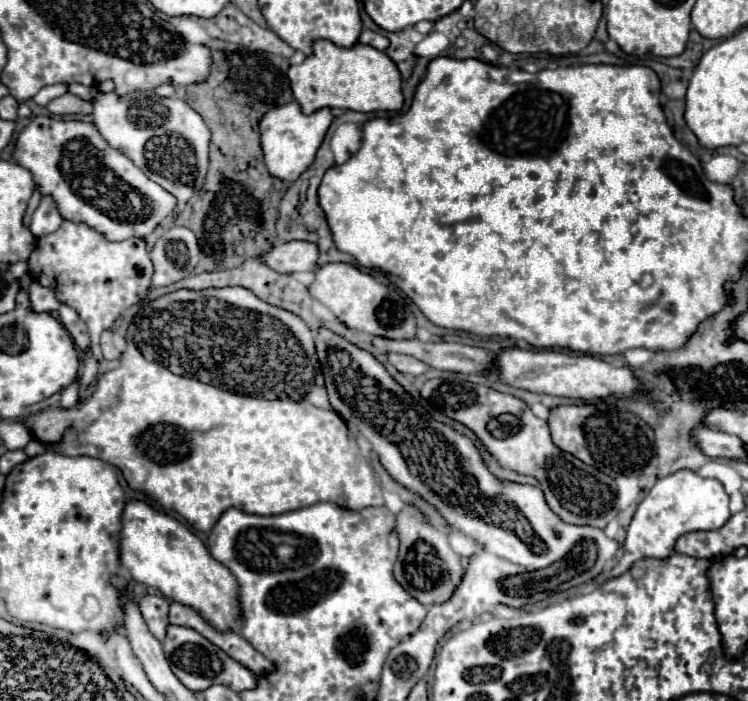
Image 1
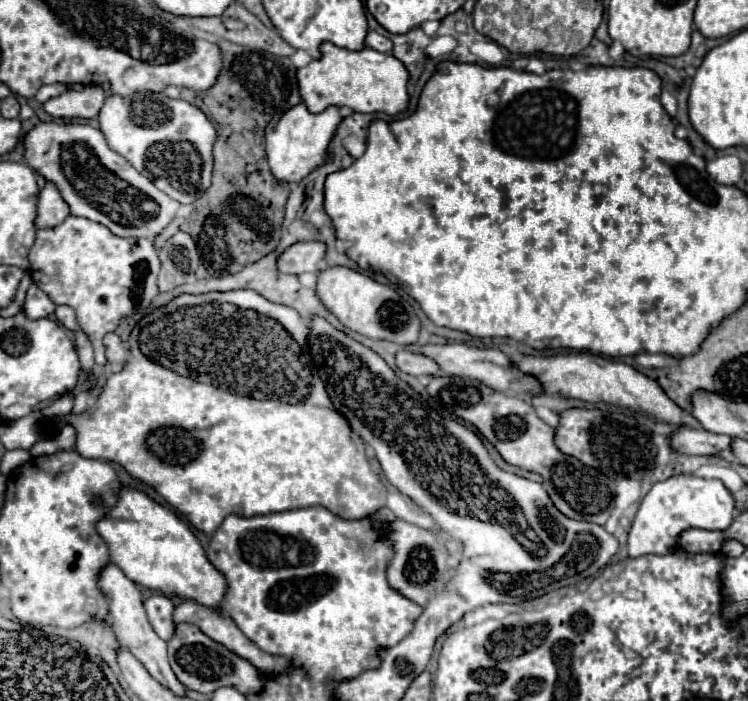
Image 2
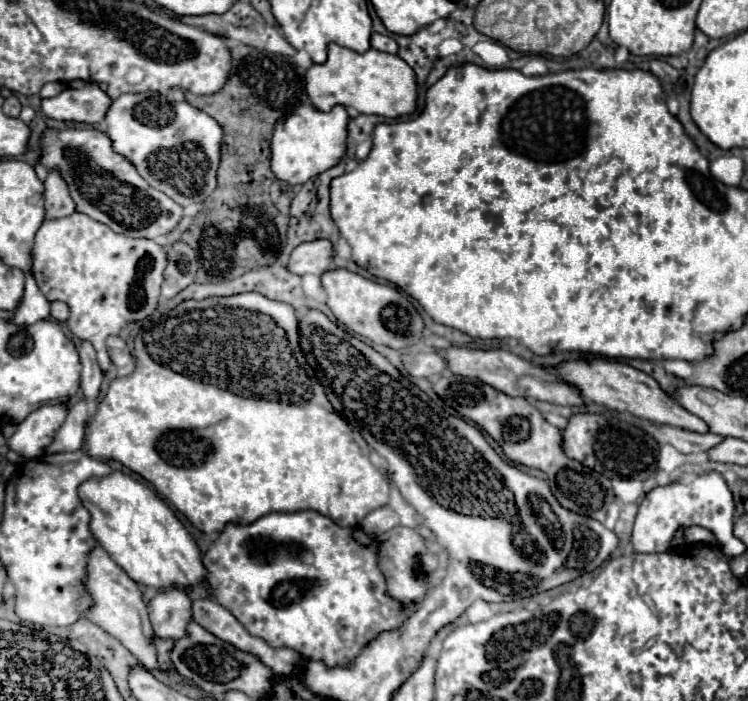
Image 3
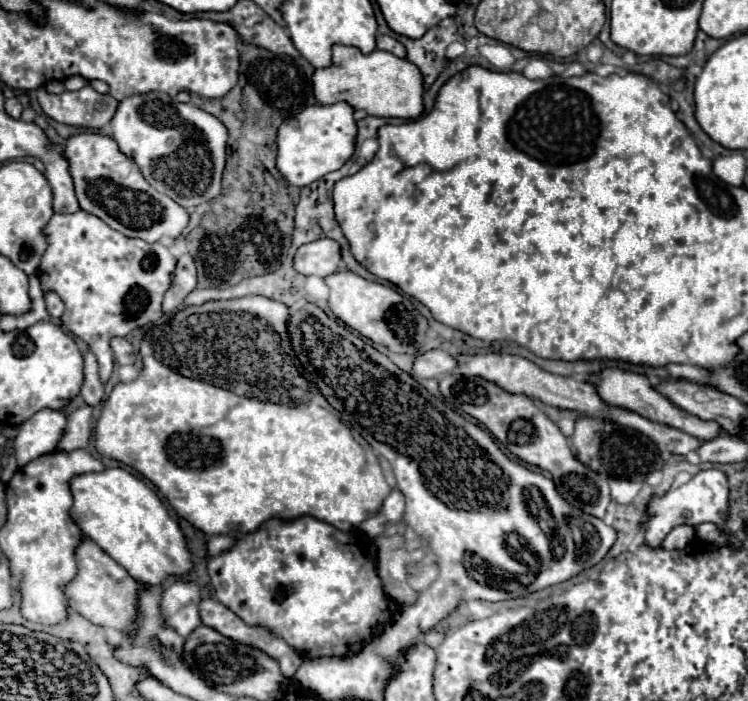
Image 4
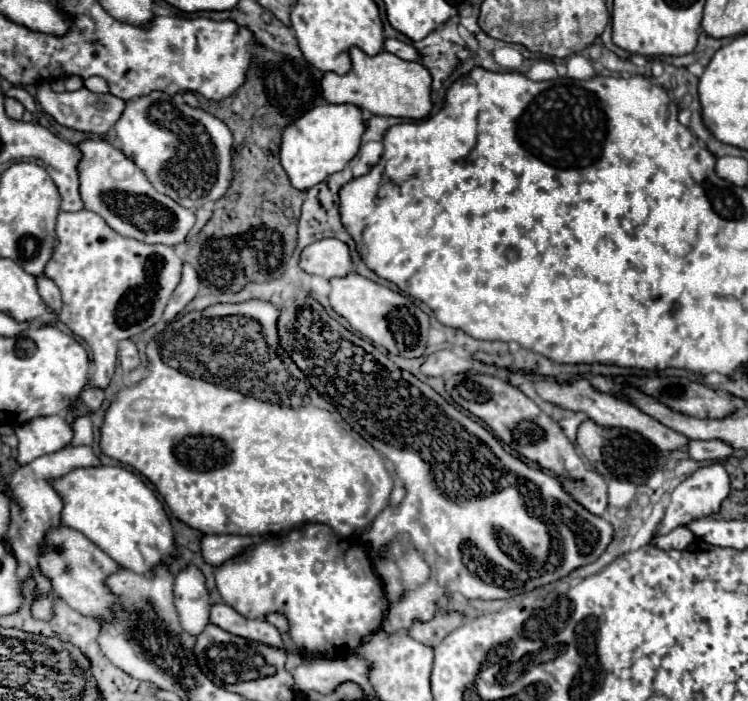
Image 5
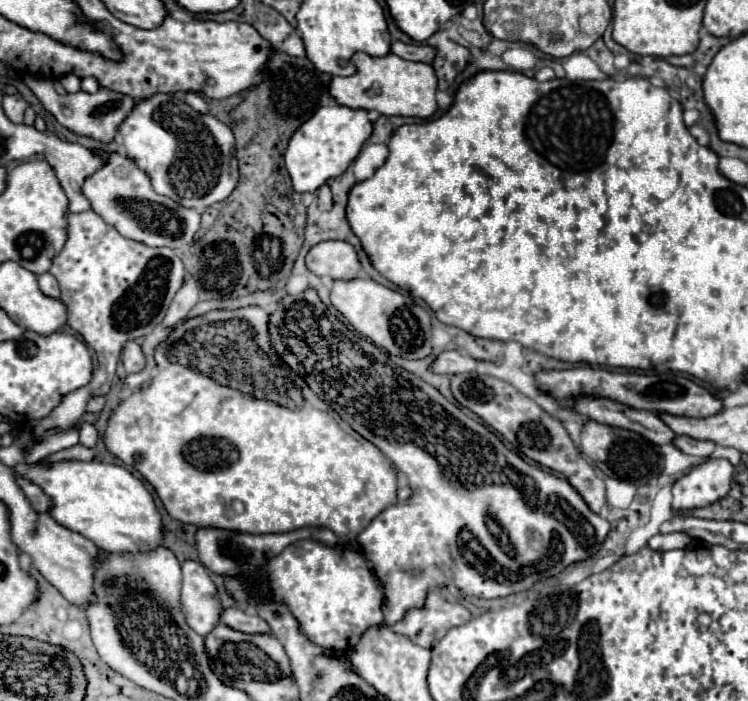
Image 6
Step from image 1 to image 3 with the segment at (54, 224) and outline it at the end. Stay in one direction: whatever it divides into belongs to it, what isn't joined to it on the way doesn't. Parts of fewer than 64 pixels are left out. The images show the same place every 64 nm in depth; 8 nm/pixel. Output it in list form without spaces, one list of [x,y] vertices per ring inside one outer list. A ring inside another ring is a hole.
[[[58,172],[48,174],[48,192],[44,194],[44,206],[46,206],[46,220],[64,218],[74,212],[74,202],[68,194],[68,186],[58,176]]]

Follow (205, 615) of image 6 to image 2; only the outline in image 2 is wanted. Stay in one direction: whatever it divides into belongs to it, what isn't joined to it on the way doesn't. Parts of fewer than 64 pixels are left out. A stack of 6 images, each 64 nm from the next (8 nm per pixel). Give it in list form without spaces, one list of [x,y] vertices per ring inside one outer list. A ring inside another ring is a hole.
[[[150,596],[144,602],[144,610],[148,614],[148,620],[154,628],[154,632],[162,640],[170,640],[174,634],[174,622],[172,622],[172,610],[174,610],[174,600],[168,596]]]

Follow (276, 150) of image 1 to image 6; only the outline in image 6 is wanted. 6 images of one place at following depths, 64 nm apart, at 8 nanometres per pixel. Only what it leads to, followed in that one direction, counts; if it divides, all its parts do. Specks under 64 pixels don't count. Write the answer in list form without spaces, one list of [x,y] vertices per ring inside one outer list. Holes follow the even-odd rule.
[[[324,106],[318,108],[312,118],[308,118],[288,142],[284,152],[284,162],[292,178],[296,192],[314,192],[328,178],[340,176],[348,164],[356,158],[362,144],[372,134],[372,122],[368,120],[366,110],[350,110],[348,106]]]

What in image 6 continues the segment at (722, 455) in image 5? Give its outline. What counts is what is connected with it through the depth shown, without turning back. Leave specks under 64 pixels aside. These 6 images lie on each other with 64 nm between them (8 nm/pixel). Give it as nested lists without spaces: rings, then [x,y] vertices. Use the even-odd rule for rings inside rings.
[[[676,436],[674,446],[678,446],[682,452],[698,458],[710,458],[712,452],[716,450],[714,442],[704,442],[704,440],[694,440],[690,436]]]

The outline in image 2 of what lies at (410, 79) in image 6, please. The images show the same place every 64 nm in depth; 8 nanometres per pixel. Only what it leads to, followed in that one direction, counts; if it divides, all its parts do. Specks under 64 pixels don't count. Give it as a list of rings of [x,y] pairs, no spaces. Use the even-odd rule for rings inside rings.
[[[322,42],[320,54],[318,60],[312,60],[296,74],[298,92],[310,112],[322,112],[328,106],[348,106],[354,112],[384,112],[394,116],[408,108],[408,72],[392,54],[382,54],[368,46],[352,52],[332,42]]]

